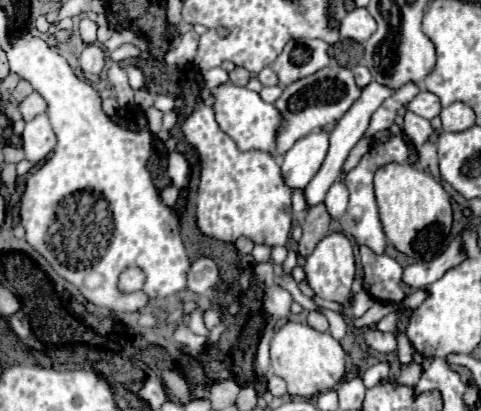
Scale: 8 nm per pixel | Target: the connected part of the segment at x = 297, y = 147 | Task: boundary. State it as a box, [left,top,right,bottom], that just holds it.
[282,128,328,188]

